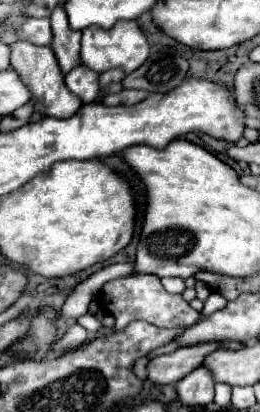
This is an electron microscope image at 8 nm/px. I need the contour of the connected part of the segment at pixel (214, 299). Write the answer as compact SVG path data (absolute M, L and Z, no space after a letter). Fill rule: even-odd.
M211 292L209 294L209 298L205 300L205 308L203 308L203 316L205 318L209 318L213 312L217 312L217 310L223 310L225 308L225 304L227 304L227 300L221 296L221 294L217 294L217 292Z

